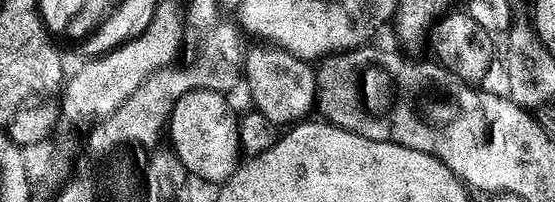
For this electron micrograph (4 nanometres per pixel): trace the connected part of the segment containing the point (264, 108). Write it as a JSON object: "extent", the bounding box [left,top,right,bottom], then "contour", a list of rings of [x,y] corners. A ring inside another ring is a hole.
{"extent":[243,44,316,124],"contour":[[[278,44],[253,46],[243,54],[243,82],[249,85],[252,105],[267,120],[275,124],[293,124],[304,119],[308,110],[312,111],[316,97],[316,75],[306,59],[297,58]]]}

